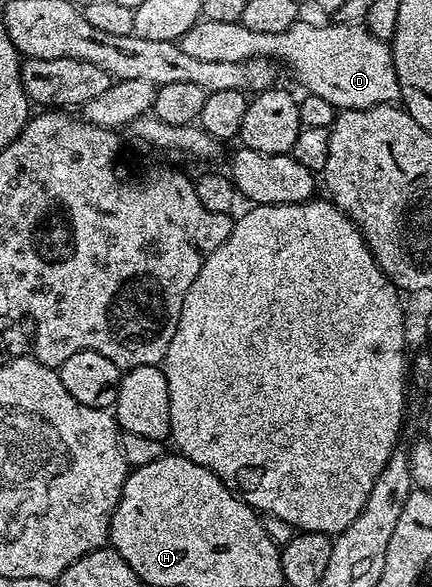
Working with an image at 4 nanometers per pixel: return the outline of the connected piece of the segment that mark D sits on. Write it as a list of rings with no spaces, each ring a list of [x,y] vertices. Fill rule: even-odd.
[[[200,20],[196,22],[193,28],[189,28],[189,32],[185,32],[183,37],[178,41],[179,46],[188,56],[194,56],[196,60],[233,60],[234,62],[244,62],[250,58],[269,58],[276,63],[282,64],[287,62],[289,69],[295,73],[295,78],[304,87],[302,88],[308,94],[316,94],[323,97],[324,100],[329,100],[329,104],[335,106],[336,111],[340,110],[360,110],[361,108],[373,108],[374,106],[389,106],[400,101],[399,96],[399,81],[397,80],[397,72],[395,71],[395,64],[393,56],[391,55],[391,47],[384,39],[373,36],[367,31],[366,25],[359,22],[341,22],[332,20],[327,22],[324,26],[314,26],[311,22],[300,20],[294,22],[292,26],[285,32],[249,32],[249,28],[245,28],[242,22],[222,22],[221,20]]]

